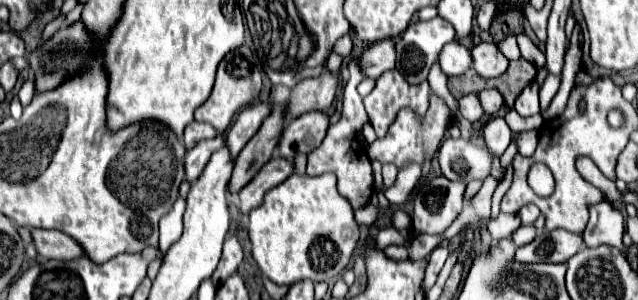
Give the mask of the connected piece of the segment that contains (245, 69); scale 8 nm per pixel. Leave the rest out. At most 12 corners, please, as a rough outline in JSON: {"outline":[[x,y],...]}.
{"outline":[[248,45],[218,65],[196,121],[224,133],[258,97],[262,67]]}

